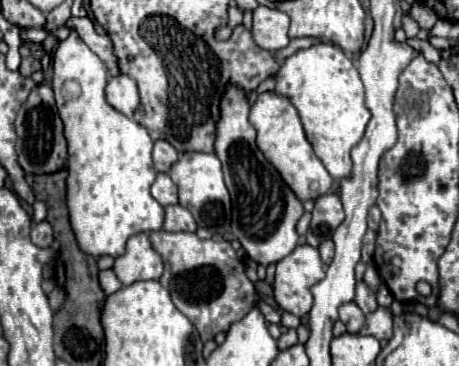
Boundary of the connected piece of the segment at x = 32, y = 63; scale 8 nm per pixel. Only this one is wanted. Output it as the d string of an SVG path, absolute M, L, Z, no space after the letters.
M21 44L19 52L21 52L21 66L19 66L19 72L21 72L23 76L31 76L35 70L41 70L41 62L33 56L33 52L31 52L31 48L29 48L27 44Z

